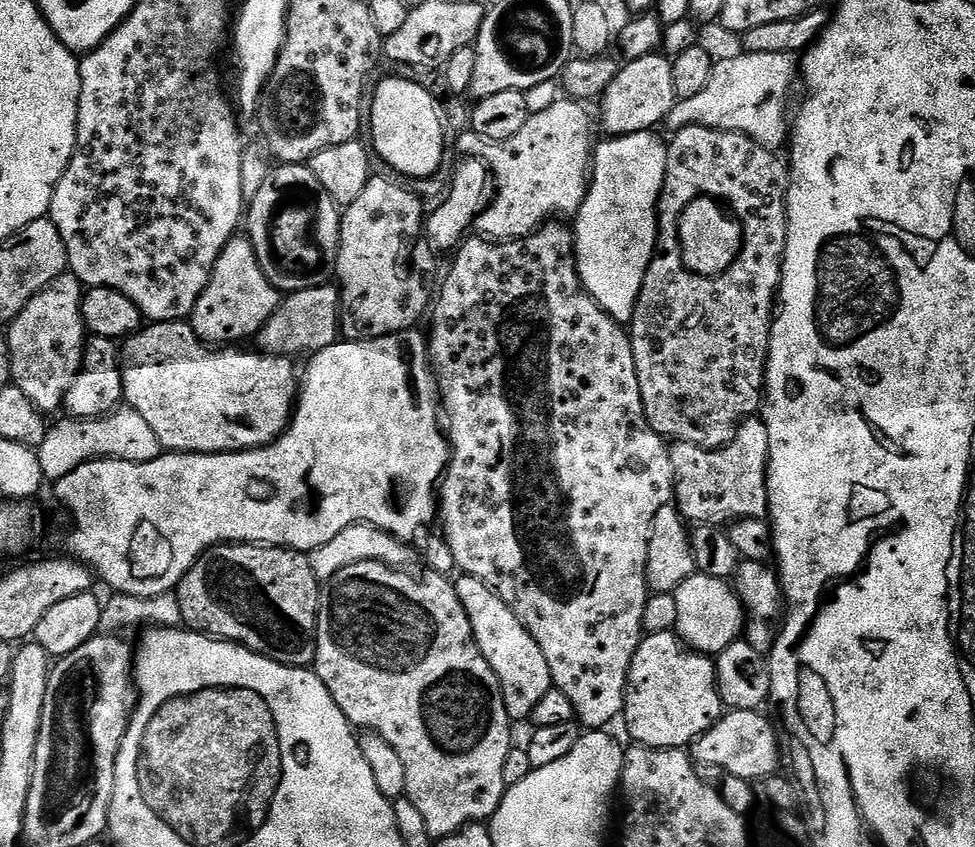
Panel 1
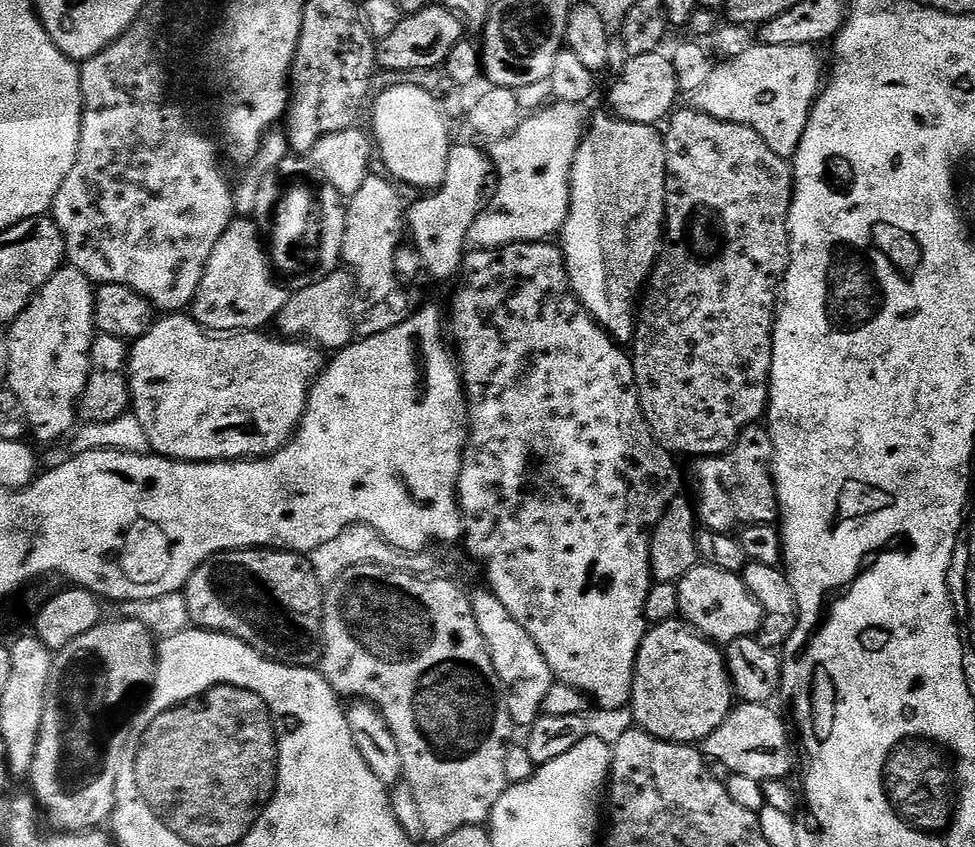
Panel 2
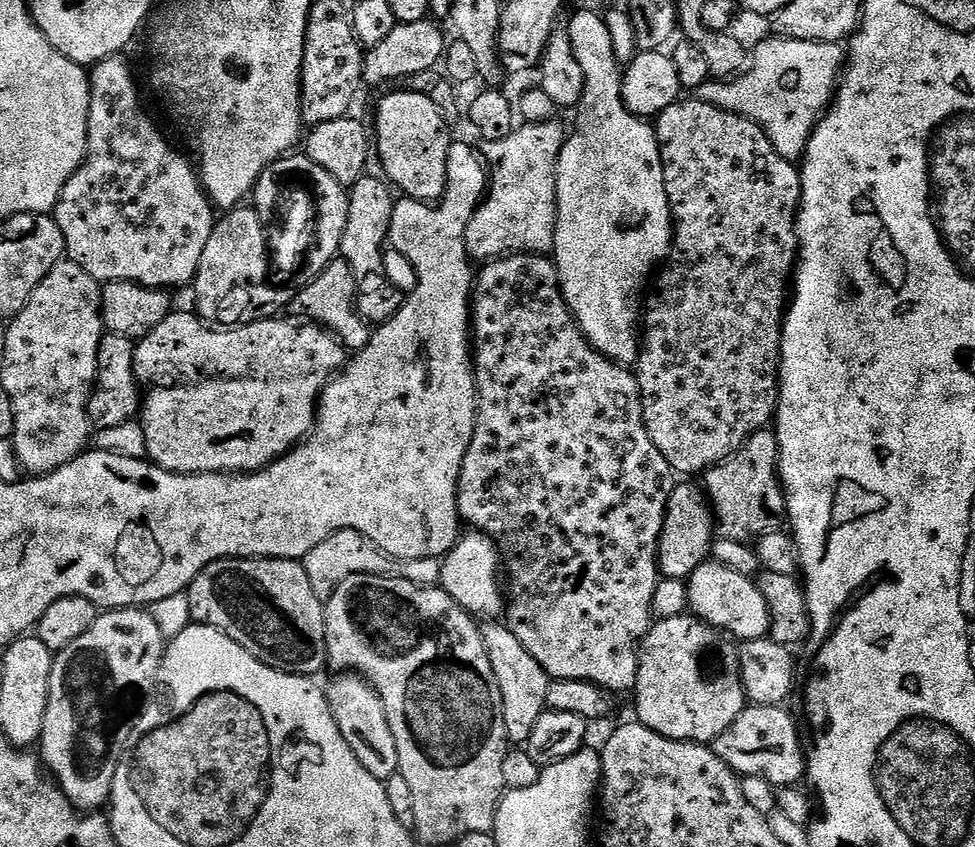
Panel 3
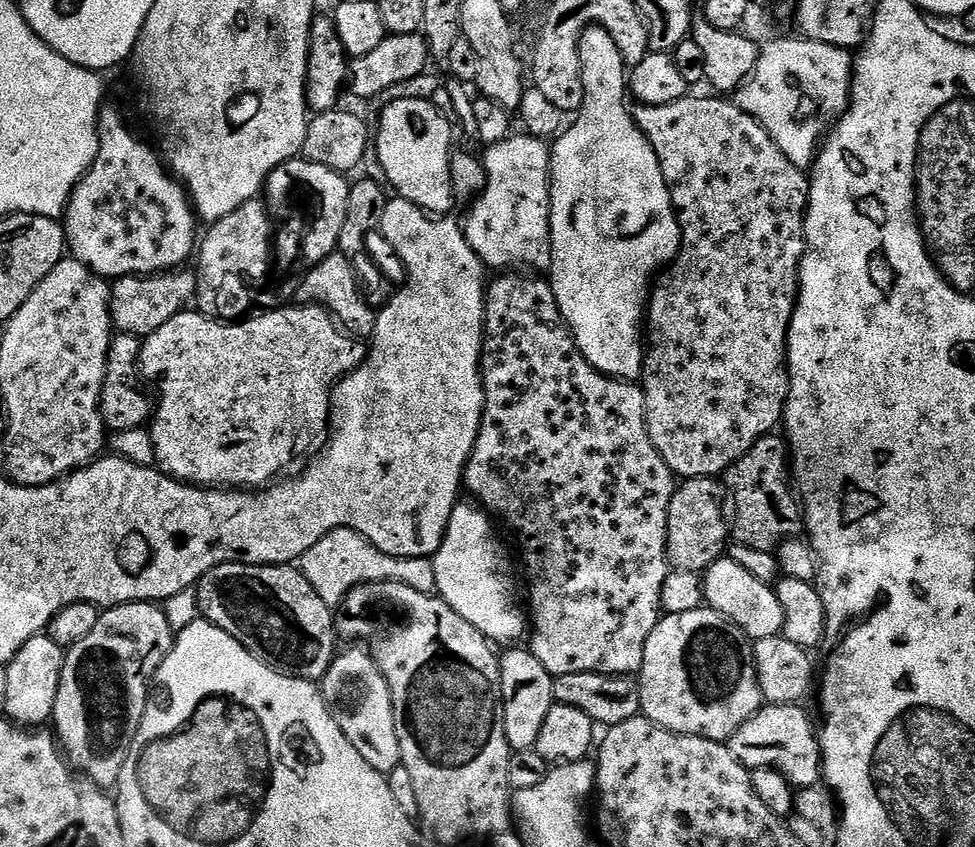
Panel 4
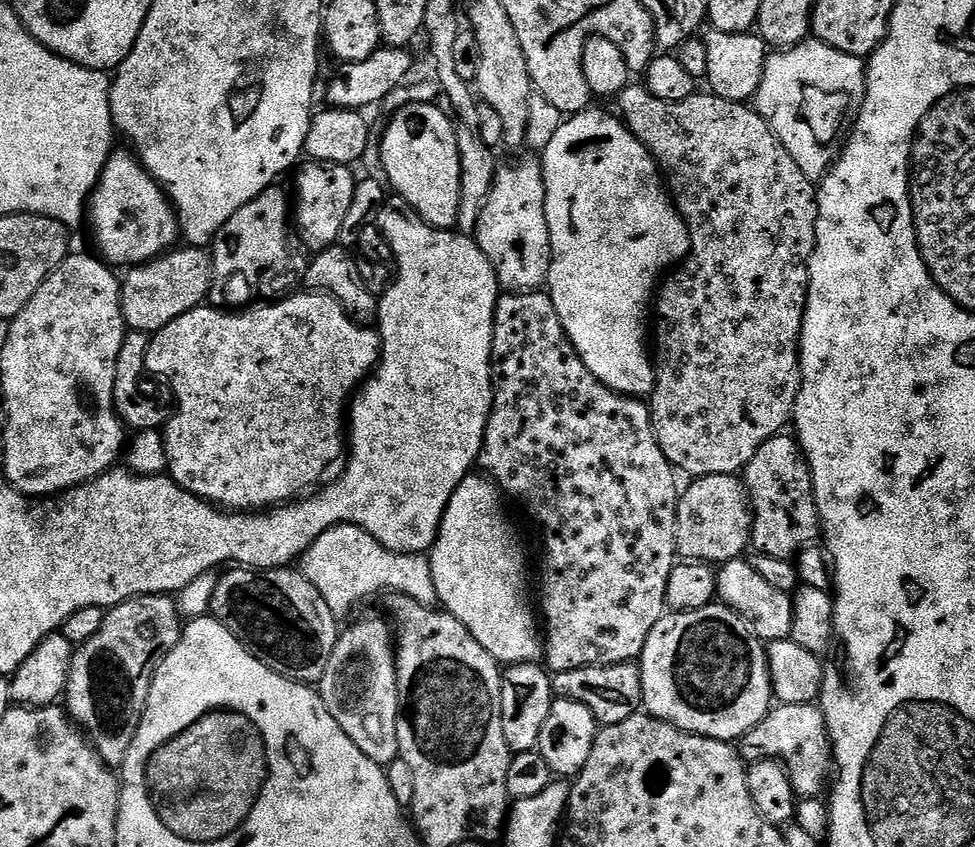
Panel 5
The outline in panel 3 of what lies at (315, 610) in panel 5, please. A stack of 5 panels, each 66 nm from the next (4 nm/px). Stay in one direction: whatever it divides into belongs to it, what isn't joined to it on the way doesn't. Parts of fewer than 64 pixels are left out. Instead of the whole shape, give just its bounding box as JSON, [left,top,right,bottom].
[186,556,329,677]

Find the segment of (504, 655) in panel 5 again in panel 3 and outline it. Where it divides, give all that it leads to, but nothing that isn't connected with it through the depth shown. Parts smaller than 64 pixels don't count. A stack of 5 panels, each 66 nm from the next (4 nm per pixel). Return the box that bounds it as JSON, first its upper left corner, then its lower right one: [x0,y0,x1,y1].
[440,530,506,618]

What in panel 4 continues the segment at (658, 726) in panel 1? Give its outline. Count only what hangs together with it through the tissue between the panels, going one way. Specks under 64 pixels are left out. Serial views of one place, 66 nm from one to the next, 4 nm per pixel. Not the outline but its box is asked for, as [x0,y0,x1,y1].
[638,607,765,742]

